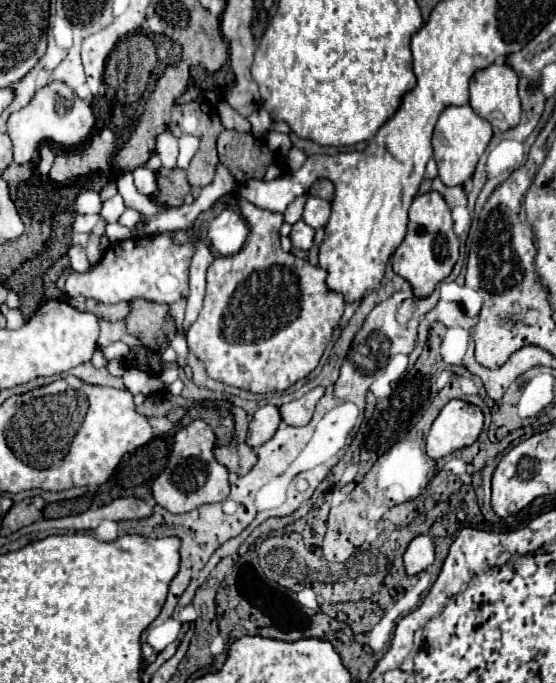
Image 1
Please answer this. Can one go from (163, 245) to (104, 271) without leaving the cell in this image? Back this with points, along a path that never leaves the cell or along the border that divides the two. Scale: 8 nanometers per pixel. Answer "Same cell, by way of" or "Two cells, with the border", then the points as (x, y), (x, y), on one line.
Same cell, by way of (150, 270)

